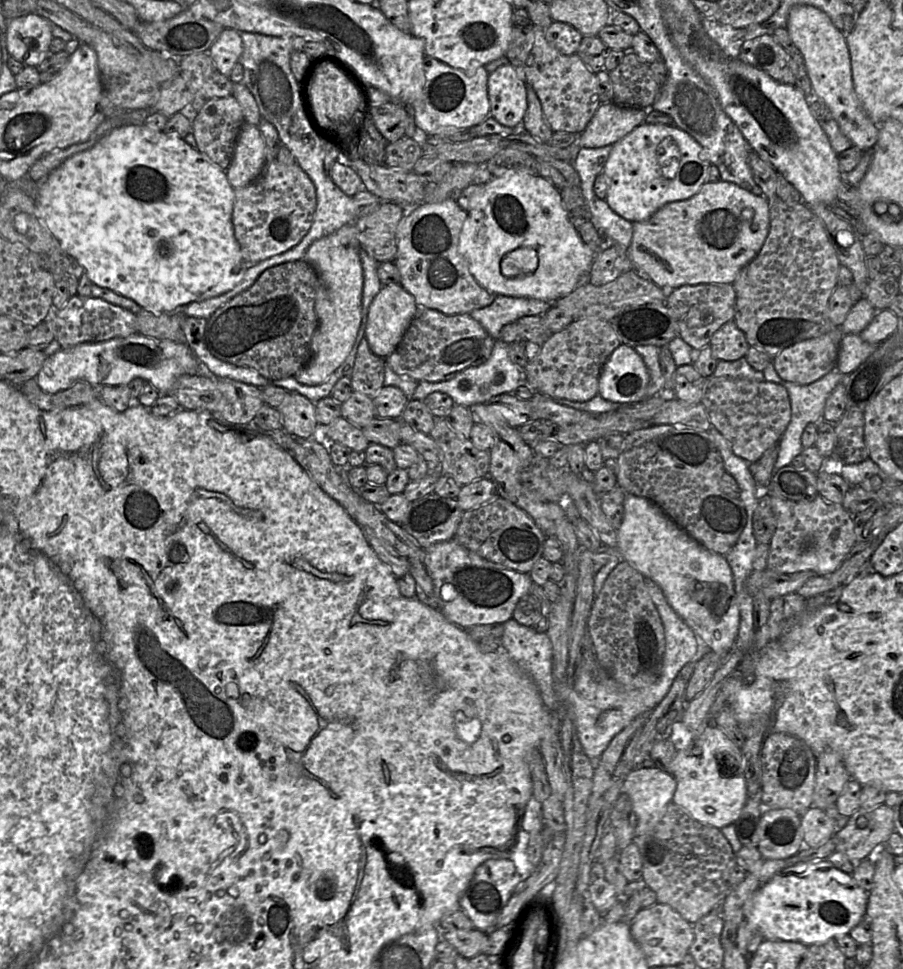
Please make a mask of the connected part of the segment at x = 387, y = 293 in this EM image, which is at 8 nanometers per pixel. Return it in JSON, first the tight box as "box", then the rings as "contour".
{"box":[365,283,418,359],"contour":[[[400,283],[382,286],[373,299],[365,337],[372,352],[386,359],[400,343],[418,306]]]}

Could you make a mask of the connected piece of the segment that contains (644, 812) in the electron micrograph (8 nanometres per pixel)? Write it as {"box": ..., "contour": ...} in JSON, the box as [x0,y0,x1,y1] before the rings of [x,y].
{"box":[622,766,676,827],"contour":[[[657,766],[637,768],[628,774],[622,786],[622,792],[626,793],[631,800],[639,827],[655,827],[658,824],[672,802],[676,786],[674,776]]]}

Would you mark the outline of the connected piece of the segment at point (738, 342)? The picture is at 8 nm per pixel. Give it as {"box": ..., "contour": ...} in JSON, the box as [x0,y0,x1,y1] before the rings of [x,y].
{"box":[709,319,750,361],"contour":[[[733,319],[723,324],[712,335],[709,346],[718,361],[735,361],[745,357],[750,347],[745,334]]]}

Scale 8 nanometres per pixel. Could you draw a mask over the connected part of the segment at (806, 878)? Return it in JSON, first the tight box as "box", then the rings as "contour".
{"box":[745,859,868,947],"contour":[[[828,859],[799,862],[775,874],[758,890],[745,925],[764,939],[796,941],[809,947],[849,934],[865,917],[867,903],[868,892]]]}

